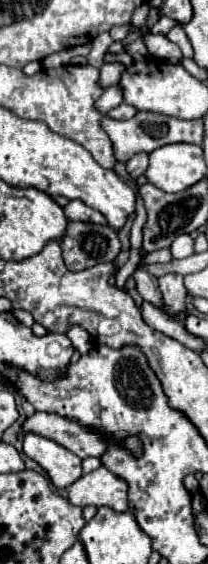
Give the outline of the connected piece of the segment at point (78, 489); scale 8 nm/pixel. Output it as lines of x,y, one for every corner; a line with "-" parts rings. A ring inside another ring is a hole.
103,465
91,473
85,473
69,487
69,501
79,507
111,507
115,511
127,511
127,481
113,475

